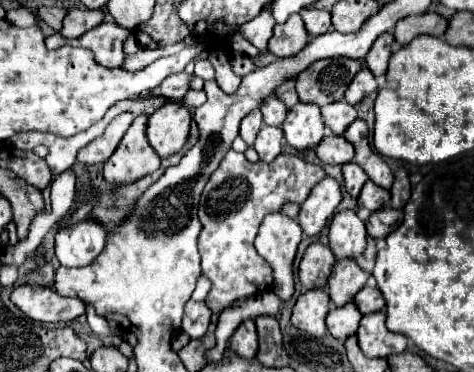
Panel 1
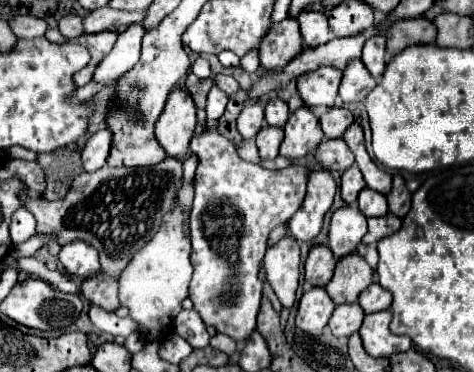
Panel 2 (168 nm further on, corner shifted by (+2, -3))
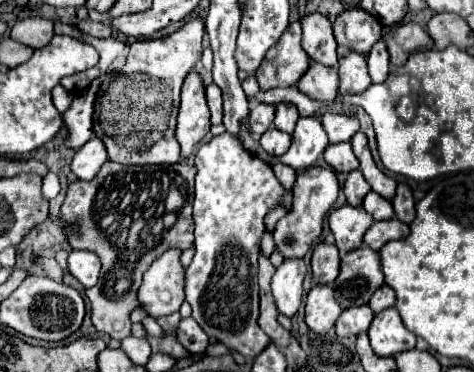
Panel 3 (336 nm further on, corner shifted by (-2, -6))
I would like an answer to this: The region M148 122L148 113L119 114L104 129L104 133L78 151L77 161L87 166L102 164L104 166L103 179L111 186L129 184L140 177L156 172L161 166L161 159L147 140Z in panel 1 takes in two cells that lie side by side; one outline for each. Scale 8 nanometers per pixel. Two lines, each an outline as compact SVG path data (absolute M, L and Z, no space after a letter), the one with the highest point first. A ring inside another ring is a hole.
M130 112L119 114L104 129L104 133L78 151L77 161L87 166L105 164L106 160L114 154L134 118L135 115Z
M148 113L135 115L134 121L128 128L126 134L124 134L122 140L120 140L120 144L116 147L114 154L103 164L103 179L109 185L129 184L140 179L140 177L156 172L160 168L161 159L147 140L148 122Z

